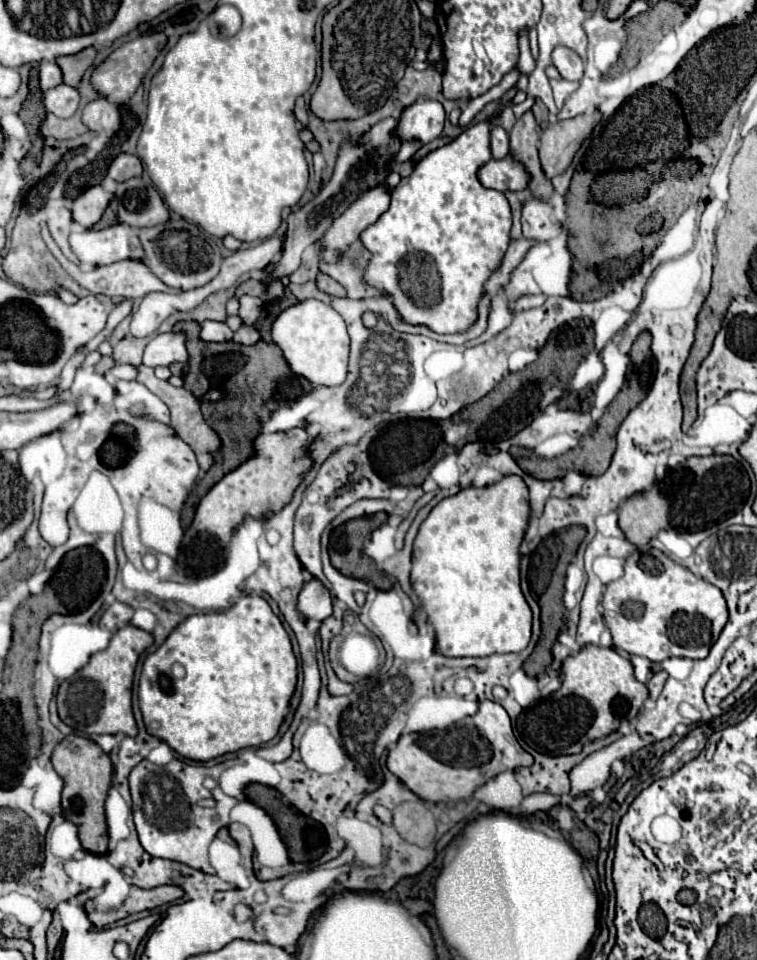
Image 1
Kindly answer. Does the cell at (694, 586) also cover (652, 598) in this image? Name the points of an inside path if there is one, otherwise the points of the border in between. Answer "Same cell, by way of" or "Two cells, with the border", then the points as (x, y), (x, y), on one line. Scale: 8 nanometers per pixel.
Same cell, by way of (679, 598)

